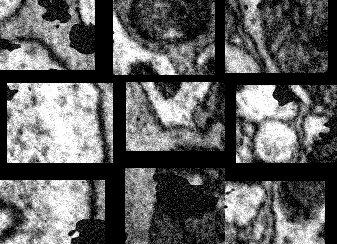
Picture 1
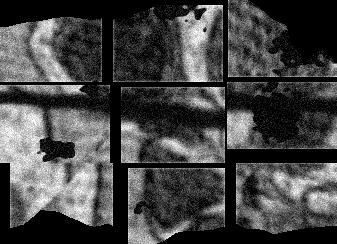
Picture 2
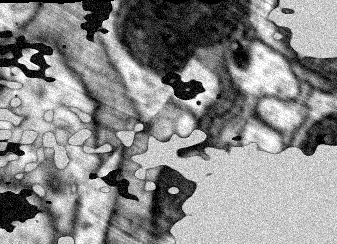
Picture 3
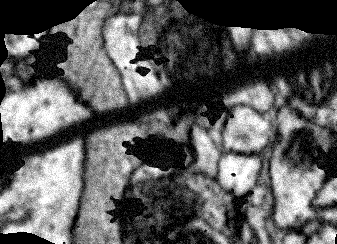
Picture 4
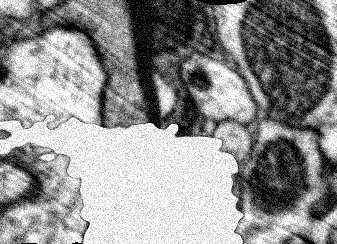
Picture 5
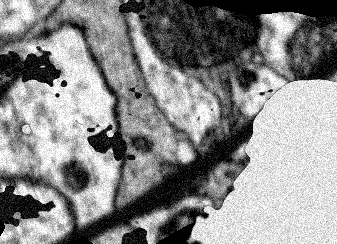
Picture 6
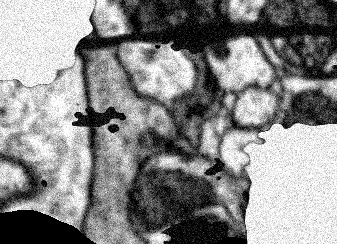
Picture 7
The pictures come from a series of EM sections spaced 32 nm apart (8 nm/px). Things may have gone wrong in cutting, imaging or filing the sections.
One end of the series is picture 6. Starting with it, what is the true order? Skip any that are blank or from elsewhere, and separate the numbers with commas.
6, 3, 2, 7, 5, 1, 4

